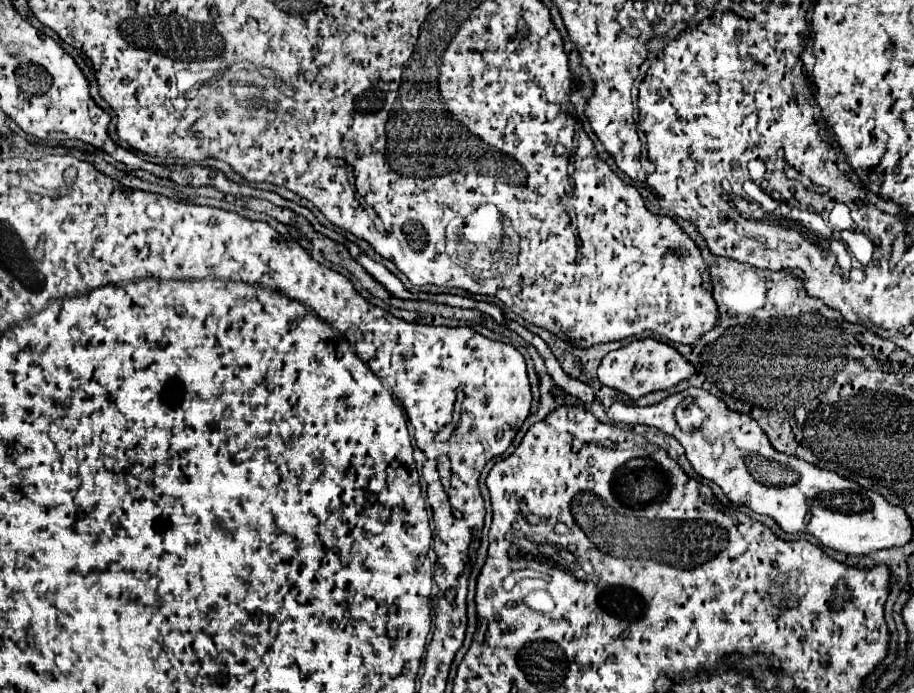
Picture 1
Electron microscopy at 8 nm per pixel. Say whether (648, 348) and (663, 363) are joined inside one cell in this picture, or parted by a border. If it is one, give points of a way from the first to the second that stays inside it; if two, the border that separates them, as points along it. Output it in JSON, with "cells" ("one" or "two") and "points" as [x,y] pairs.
{"cells":"one","points":[[656,348]]}

